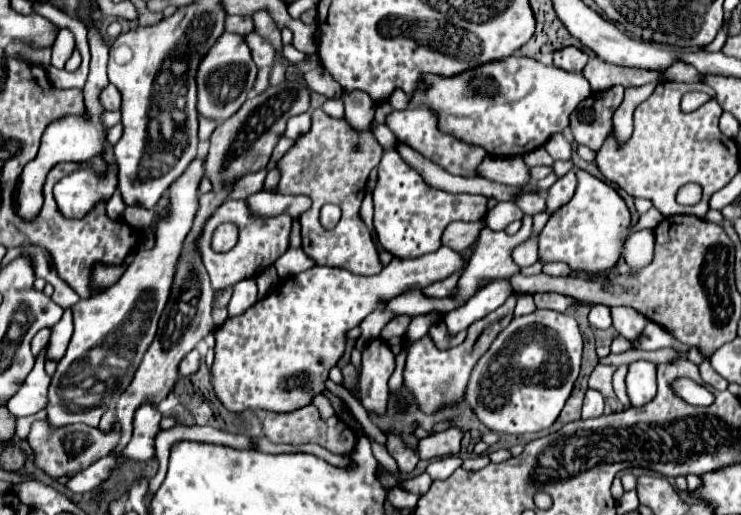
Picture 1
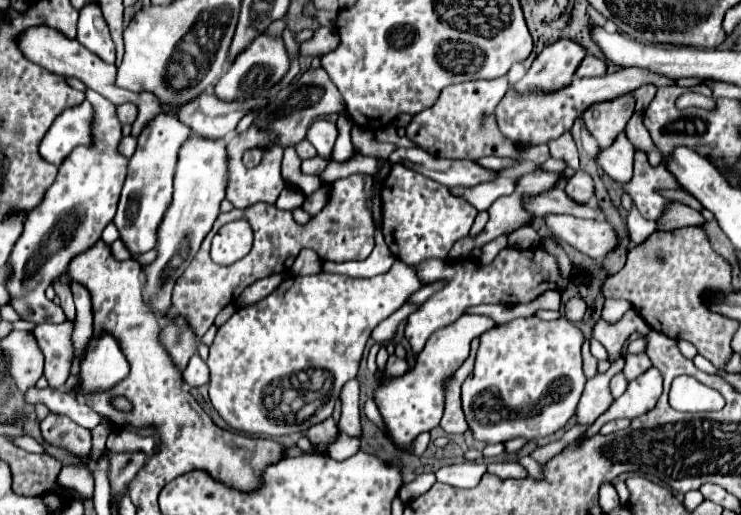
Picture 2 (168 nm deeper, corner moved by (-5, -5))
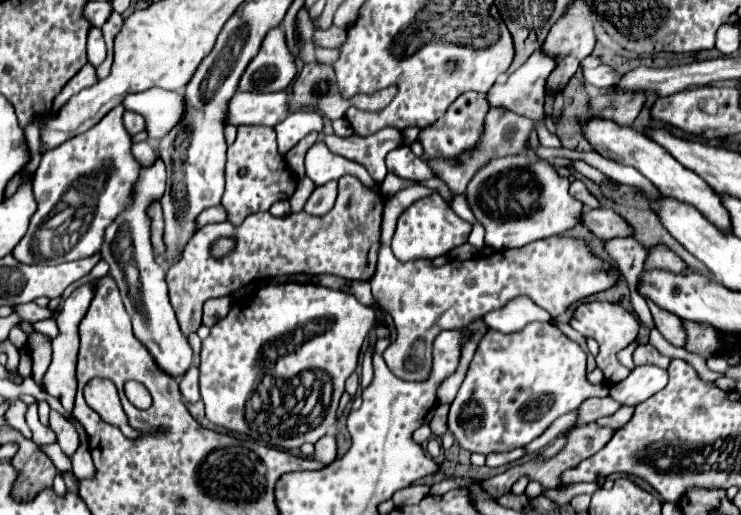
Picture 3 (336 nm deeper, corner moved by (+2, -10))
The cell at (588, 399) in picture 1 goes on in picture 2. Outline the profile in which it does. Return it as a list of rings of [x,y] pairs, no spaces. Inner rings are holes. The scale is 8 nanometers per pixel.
[[[619,373],[619,375],[615,375],[615,377],[611,379],[611,383],[609,383],[609,389],[611,389],[611,395],[613,395],[613,399],[617,399],[619,395],[623,395],[625,387],[627,387],[627,381],[625,381],[625,377],[623,377],[621,373]]]

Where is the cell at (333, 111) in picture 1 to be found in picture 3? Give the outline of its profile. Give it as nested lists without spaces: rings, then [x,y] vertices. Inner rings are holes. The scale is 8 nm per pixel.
[[[316,142],[306,152],[306,176],[316,184],[322,186],[330,180],[338,180],[342,176],[356,176],[368,188],[374,188],[372,176],[366,172],[364,166],[346,160],[344,156],[334,156],[323,142]]]

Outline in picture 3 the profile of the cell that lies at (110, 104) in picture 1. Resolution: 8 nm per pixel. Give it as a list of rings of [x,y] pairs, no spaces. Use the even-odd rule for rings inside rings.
[[[126,112],[126,114],[124,114],[124,126],[126,126],[126,130],[128,130],[130,134],[138,134],[140,130],[146,128],[144,118],[142,118],[140,114],[136,114],[136,112]]]

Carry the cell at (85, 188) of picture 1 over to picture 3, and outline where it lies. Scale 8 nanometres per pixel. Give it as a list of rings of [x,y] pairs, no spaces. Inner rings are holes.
[[[120,104],[112,108],[112,112],[108,112],[94,128],[42,156],[42,162],[34,174],[34,196],[38,202],[38,212],[32,216],[26,236],[12,252],[16,260],[24,264],[62,264],[100,252],[100,244],[104,242],[104,230],[132,202],[132,188],[142,168],[140,162],[132,156],[132,136],[124,128],[122,116],[124,106]]]

